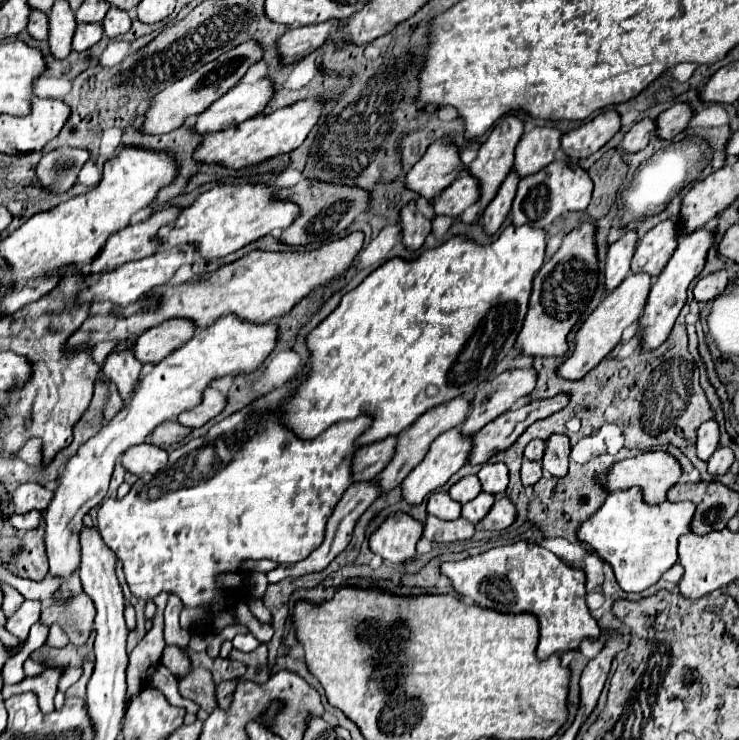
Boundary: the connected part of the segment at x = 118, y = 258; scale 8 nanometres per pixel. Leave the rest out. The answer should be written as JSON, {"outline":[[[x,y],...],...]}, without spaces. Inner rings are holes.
{"outline":[[[178,207],[160,209],[152,213],[146,221],[138,225],[128,225],[118,233],[110,235],[106,245],[88,265],[88,269],[84,269],[84,275],[102,275],[128,261],[138,261],[156,253],[154,243],[150,243],[150,239],[154,239],[154,235],[158,233],[158,227],[164,227],[166,223],[170,223],[170,219],[174,219],[176,213],[180,213]]]}

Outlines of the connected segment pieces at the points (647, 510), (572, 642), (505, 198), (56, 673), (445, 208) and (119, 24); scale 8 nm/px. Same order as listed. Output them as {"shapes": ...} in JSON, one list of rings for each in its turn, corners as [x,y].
{"shapes":[[[[614,491],[606,497],[604,505],[576,529],[576,537],[588,543],[592,553],[612,567],[618,585],[626,593],[640,593],[652,587],[660,575],[678,561],[678,537],[690,531],[692,515],[694,503],[690,501],[664,501],[650,507],[642,503],[640,491]]],[[[518,541],[504,547],[494,547],[458,563],[444,563],[442,573],[452,581],[456,593],[472,599],[480,607],[500,613],[532,613],[540,625],[536,657],[542,661],[554,653],[578,651],[584,639],[596,641],[600,637],[600,627],[592,619],[584,599],[584,571],[568,567],[540,545],[528,547],[526,541]]],[[[510,173],[504,183],[500,185],[498,189],[498,195],[494,197],[494,201],[486,207],[486,211],[482,213],[480,217],[480,223],[482,223],[482,229],[484,233],[490,237],[494,235],[500,225],[506,221],[508,213],[510,213],[510,207],[512,207],[512,199],[516,195],[516,187],[518,187],[518,175],[516,173]]],[[[46,669],[40,677],[34,679],[24,679],[22,683],[16,685],[4,685],[2,694],[4,699],[8,699],[15,694],[24,691],[36,691],[38,695],[38,705],[44,713],[54,711],[54,695],[58,691],[58,679],[60,679],[60,669]]],[[[462,171],[460,177],[446,187],[440,197],[434,201],[434,213],[436,215],[448,215],[448,217],[460,217],[464,209],[474,205],[480,199],[480,187],[478,181]]],[[[110,7],[110,11],[106,13],[104,21],[102,21],[102,29],[104,29],[104,35],[114,39],[114,37],[120,37],[120,35],[126,35],[130,31],[130,17],[126,11],[118,11],[116,7]]]]}

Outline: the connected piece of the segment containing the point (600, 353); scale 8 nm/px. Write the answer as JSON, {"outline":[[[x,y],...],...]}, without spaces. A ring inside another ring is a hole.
{"outline":[[[628,275],[620,287],[616,287],[610,295],[606,295],[602,299],[602,303],[586,317],[586,321],[576,331],[574,349],[570,351],[566,361],[562,365],[558,365],[558,369],[556,369],[558,377],[562,377],[566,381],[582,379],[618,345],[624,329],[640,317],[642,307],[644,307],[646,297],[648,297],[648,291],[650,291],[650,281],[652,281],[650,275]]]}

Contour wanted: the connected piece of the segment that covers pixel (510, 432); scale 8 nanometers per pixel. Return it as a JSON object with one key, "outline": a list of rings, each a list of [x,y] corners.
{"outline":[[[558,395],[554,399],[534,401],[530,405],[522,405],[516,411],[508,411],[506,415],[500,415],[498,419],[490,421],[474,435],[468,463],[470,465],[486,463],[492,455],[506,451],[534,421],[546,419],[552,413],[564,409],[566,405],[568,399],[564,395]]]}

